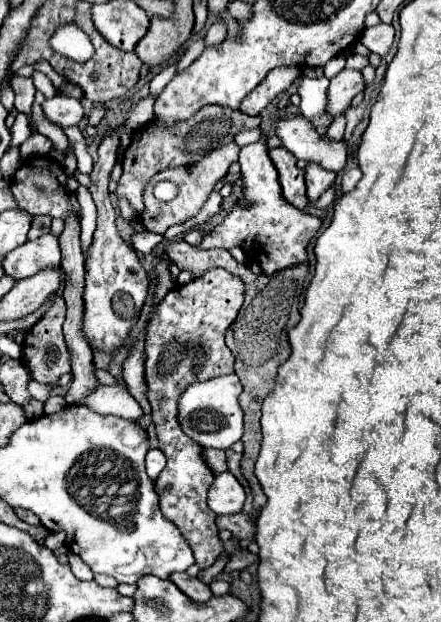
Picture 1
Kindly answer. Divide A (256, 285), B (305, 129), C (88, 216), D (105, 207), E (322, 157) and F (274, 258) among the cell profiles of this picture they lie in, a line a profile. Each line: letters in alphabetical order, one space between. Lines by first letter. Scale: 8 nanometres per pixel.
A
B E
C
D
F

